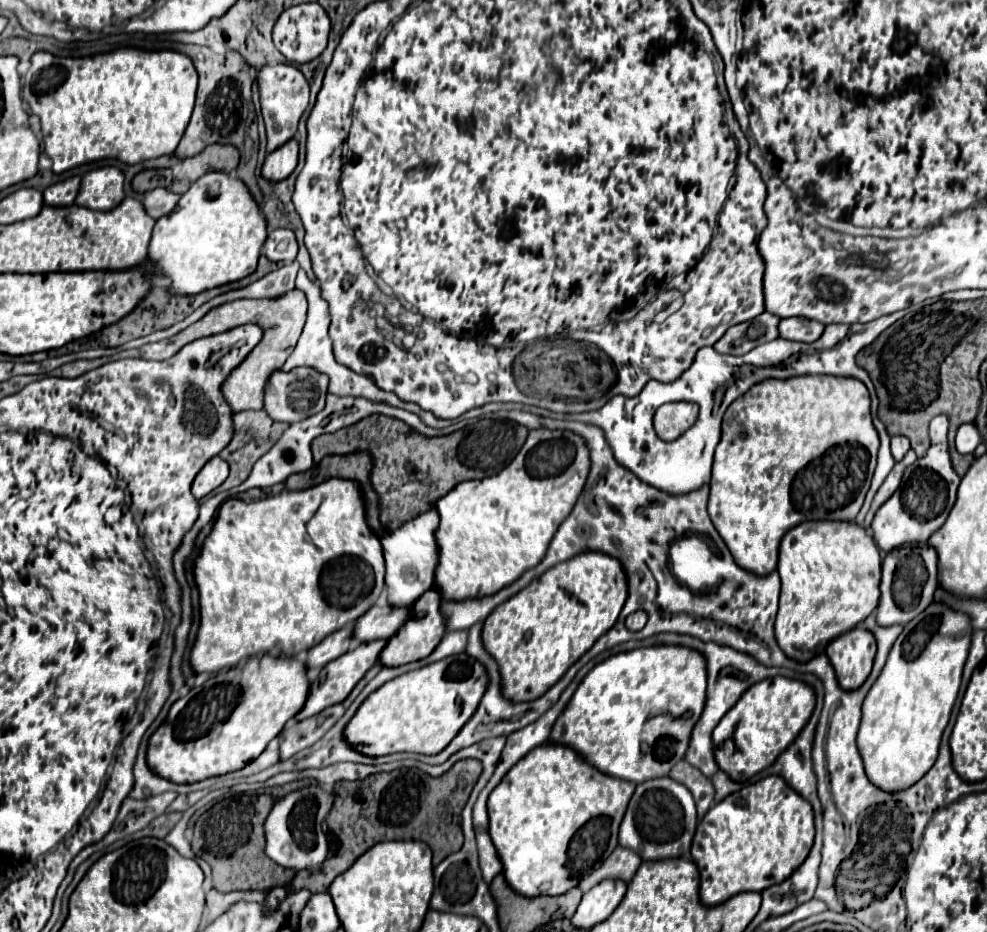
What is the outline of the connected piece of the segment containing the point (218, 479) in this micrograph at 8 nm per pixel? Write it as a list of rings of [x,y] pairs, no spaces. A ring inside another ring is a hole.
[[[214,456],[204,464],[204,468],[198,472],[198,476],[192,482],[194,498],[198,500],[204,498],[212,490],[216,490],[226,478],[228,478],[228,464],[220,456]]]

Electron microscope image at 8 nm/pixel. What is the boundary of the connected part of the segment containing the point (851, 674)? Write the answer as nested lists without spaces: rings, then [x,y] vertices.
[[[854,628],[852,632],[832,640],[826,654],[836,670],[840,686],[844,690],[854,690],[868,678],[872,670],[876,656],[874,634],[866,628]]]

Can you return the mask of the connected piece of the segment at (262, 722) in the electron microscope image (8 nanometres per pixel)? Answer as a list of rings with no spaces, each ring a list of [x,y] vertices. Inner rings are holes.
[[[270,654],[248,658],[242,668],[218,672],[170,708],[166,722],[150,738],[148,764],[178,784],[240,770],[258,758],[284,724],[304,708],[308,694],[306,662]]]

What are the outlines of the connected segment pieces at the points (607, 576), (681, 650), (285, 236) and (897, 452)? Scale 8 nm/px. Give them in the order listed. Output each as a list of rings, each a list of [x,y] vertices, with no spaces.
[[[588,550],[552,566],[500,604],[484,622],[482,640],[500,664],[504,696],[514,702],[526,702],[552,688],[618,622],[626,600],[628,576],[622,562]]]
[[[660,644],[638,648],[632,652],[620,652],[594,666],[580,682],[568,708],[556,720],[550,742],[572,746],[600,772],[610,776],[644,782],[660,776],[668,776],[670,768],[680,762],[688,750],[692,728],[700,720],[706,704],[706,658],[704,654],[676,644]]]
[[[276,228],[268,234],[262,254],[272,262],[292,262],[298,254],[298,242],[290,228]]]
[[[892,436],[892,456],[896,462],[902,460],[908,450],[910,450],[910,440],[906,436]]]

